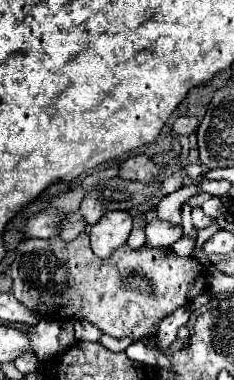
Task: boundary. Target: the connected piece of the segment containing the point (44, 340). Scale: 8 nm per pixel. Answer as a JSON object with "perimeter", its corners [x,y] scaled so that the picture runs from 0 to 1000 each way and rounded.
{"perimeter":[[[175,842],[141,868],[115,874],[115,889],[132,889],[132,916],[167,947],[201,947],[252,926],[252,847],[244,842]]]}

